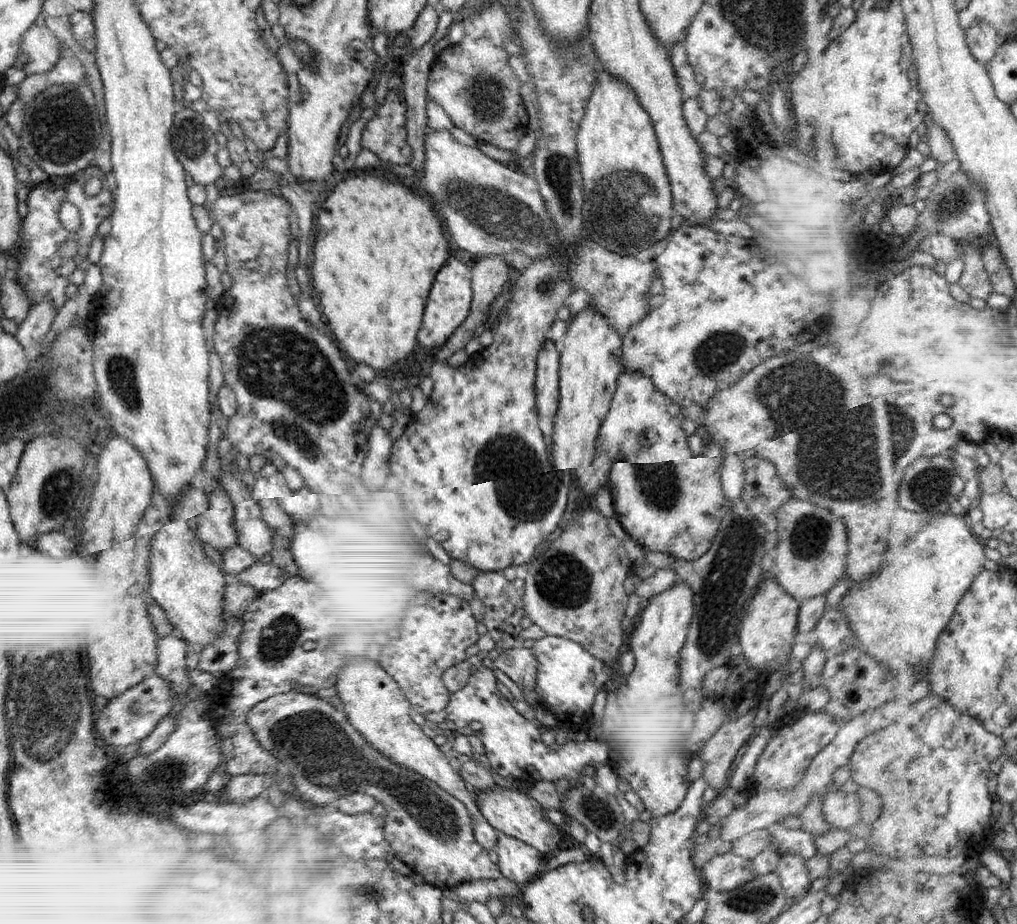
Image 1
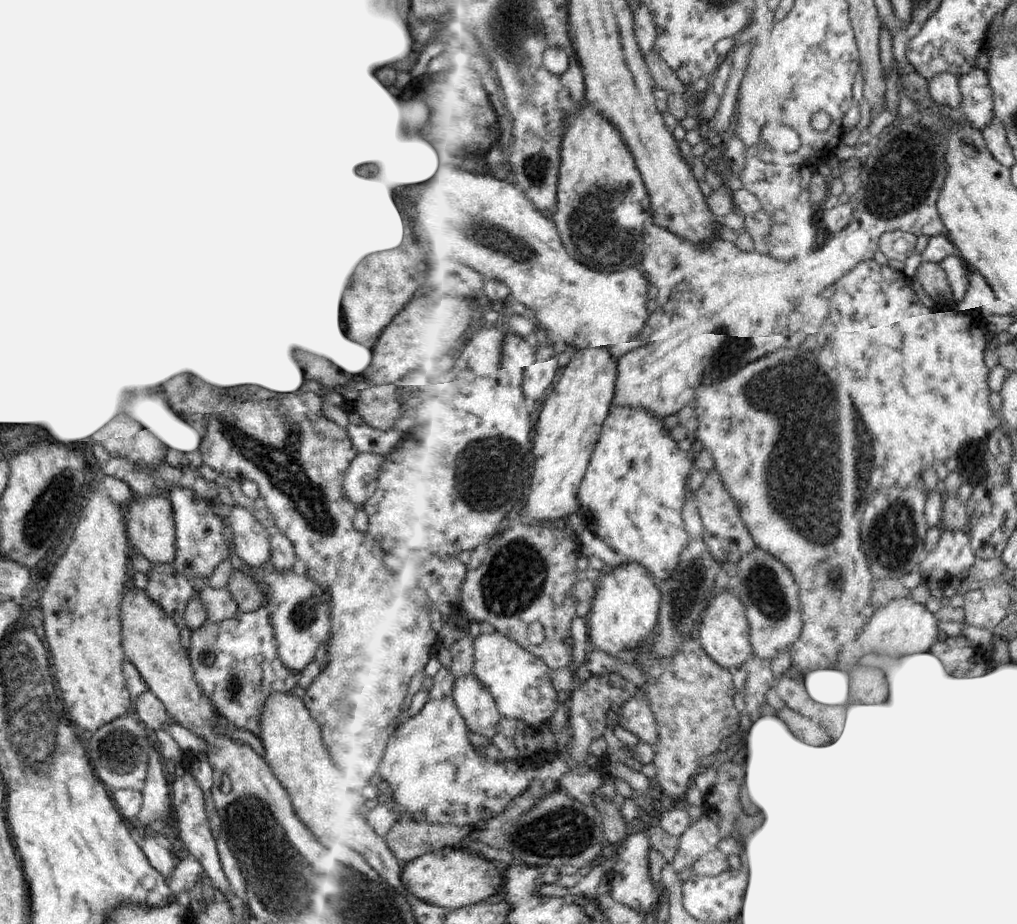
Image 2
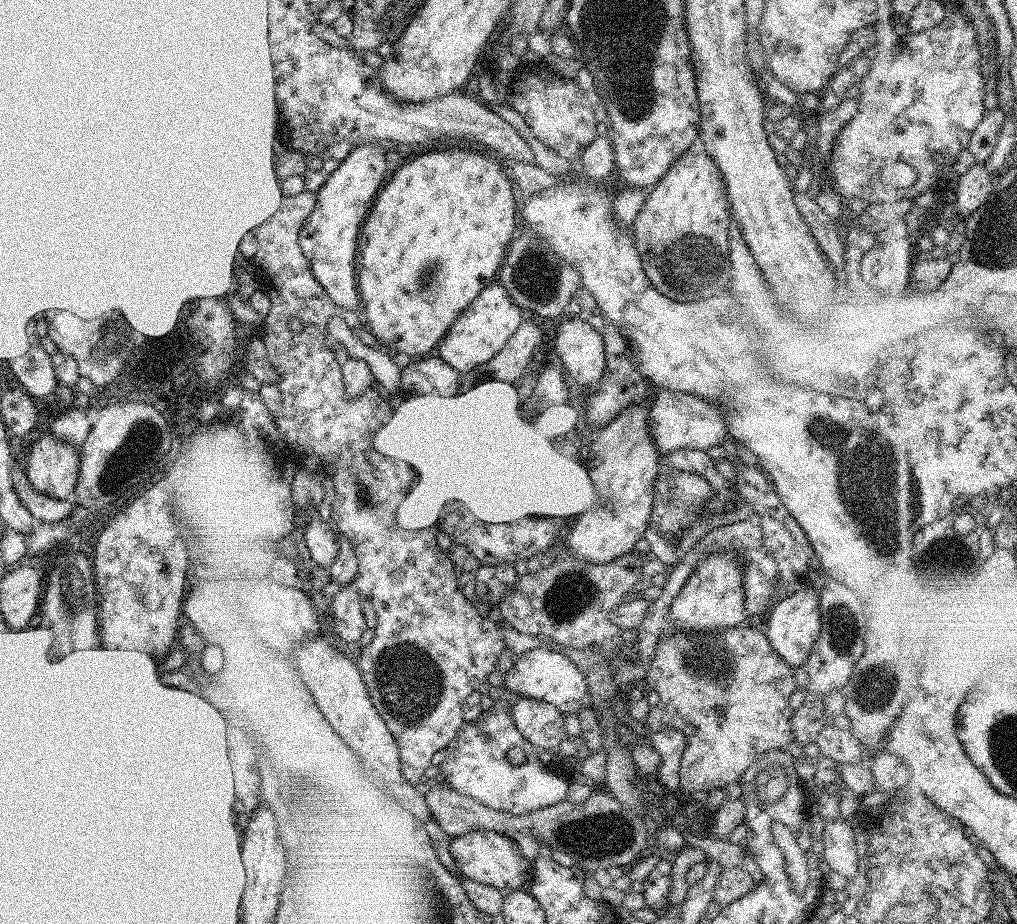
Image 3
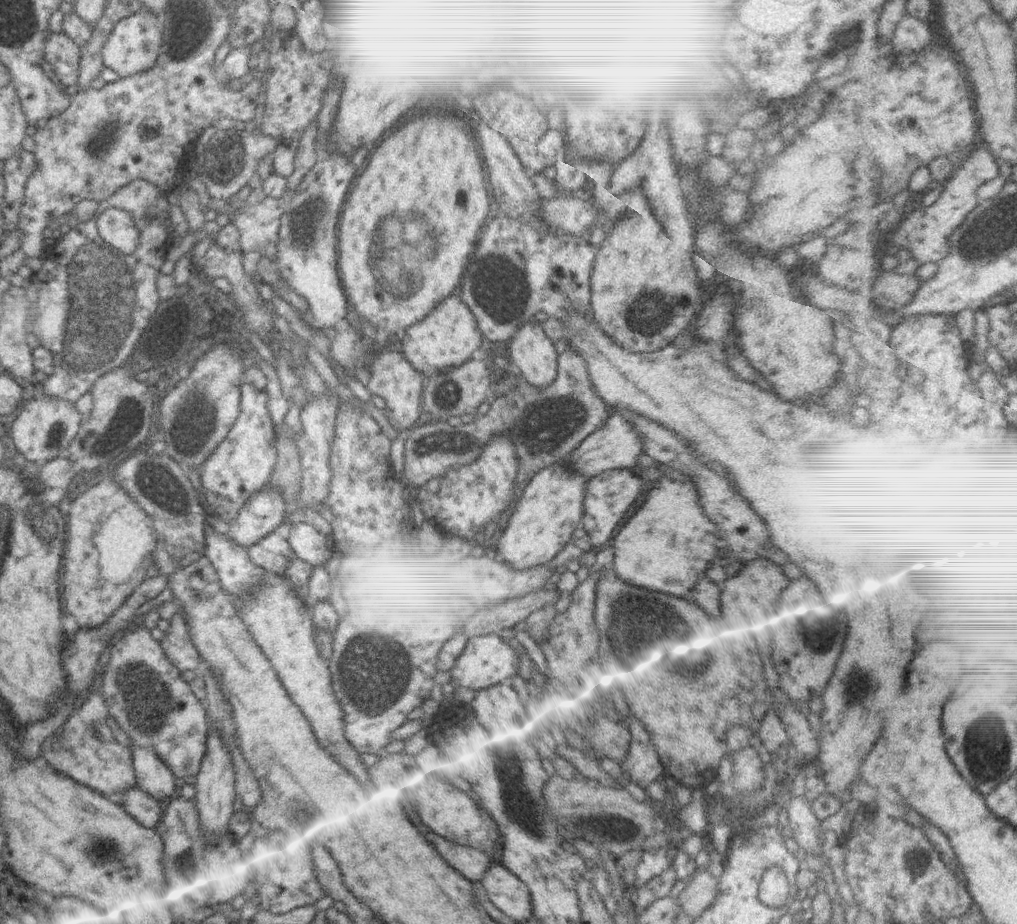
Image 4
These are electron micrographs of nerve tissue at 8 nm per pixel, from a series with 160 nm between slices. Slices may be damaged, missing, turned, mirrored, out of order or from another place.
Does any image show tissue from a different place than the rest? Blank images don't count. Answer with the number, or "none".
none

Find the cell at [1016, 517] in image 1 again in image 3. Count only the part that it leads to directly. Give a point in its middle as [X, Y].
[1001, 570]

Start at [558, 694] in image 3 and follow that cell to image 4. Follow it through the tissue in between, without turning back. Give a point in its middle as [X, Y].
[484, 661]

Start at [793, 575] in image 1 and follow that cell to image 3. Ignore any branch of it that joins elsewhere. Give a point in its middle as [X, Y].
[843, 635]

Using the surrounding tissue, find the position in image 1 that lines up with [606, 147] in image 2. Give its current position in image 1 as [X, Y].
[633, 148]

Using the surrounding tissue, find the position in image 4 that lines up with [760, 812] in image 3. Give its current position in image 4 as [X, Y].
[740, 814]

